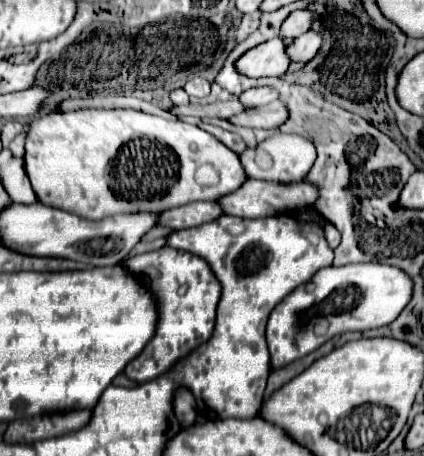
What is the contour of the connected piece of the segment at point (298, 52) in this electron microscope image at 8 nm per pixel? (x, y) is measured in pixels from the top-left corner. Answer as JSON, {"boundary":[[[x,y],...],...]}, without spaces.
{"boundary":[[[317,29],[317,31],[307,31],[305,35],[297,37],[293,41],[293,45],[289,45],[287,53],[293,61],[309,61],[313,59],[313,55],[321,49],[323,41],[325,41],[325,29]]]}

